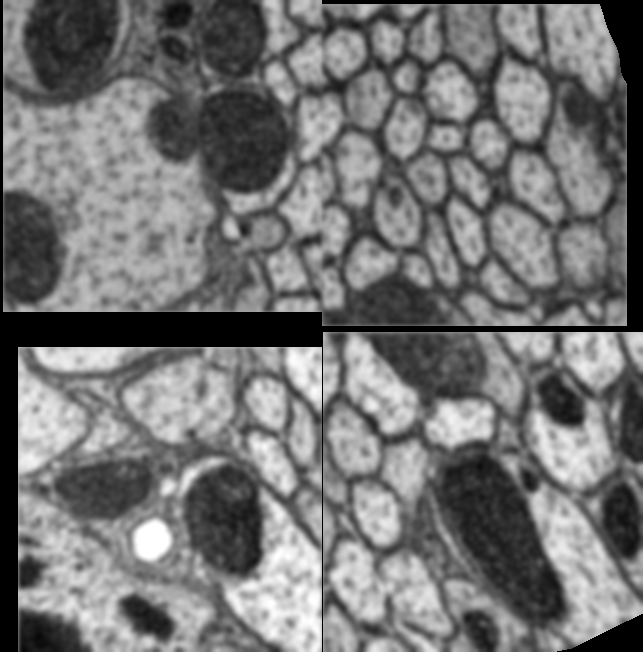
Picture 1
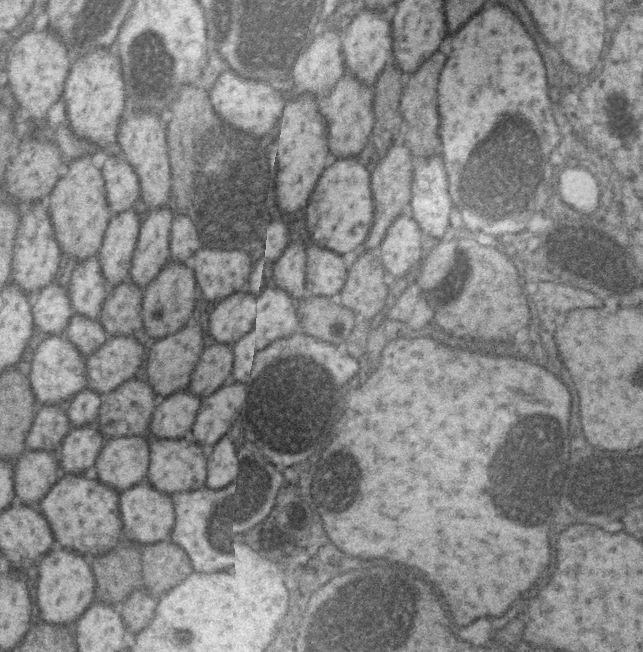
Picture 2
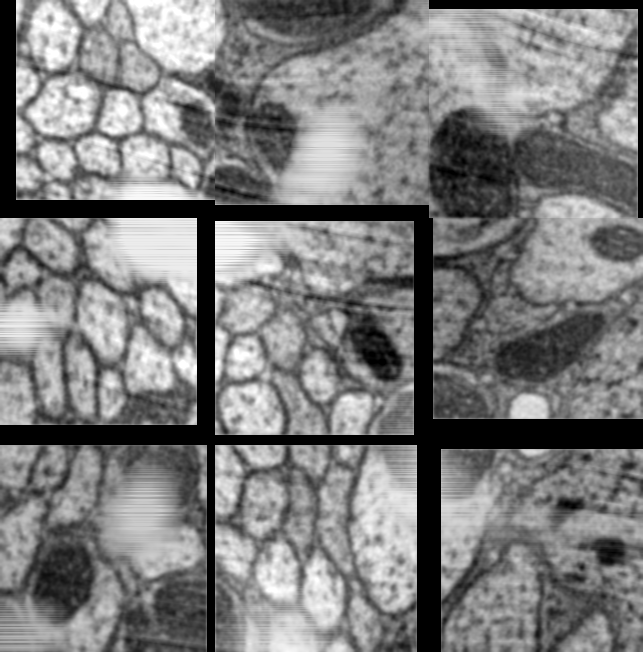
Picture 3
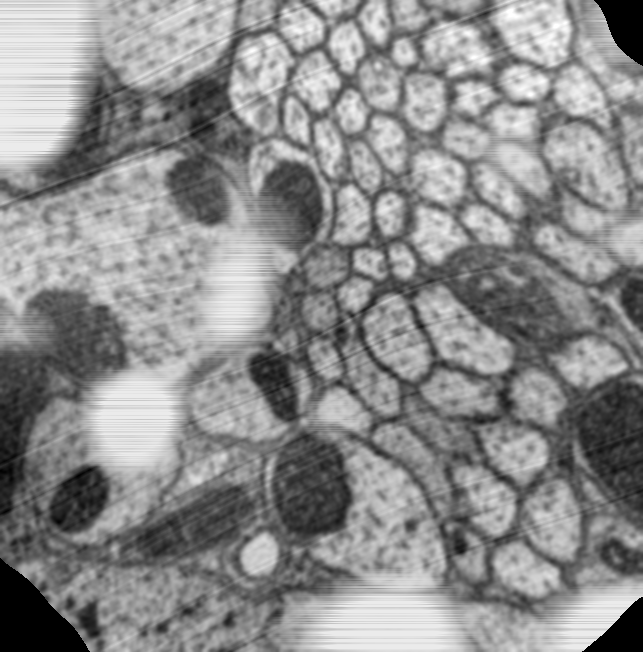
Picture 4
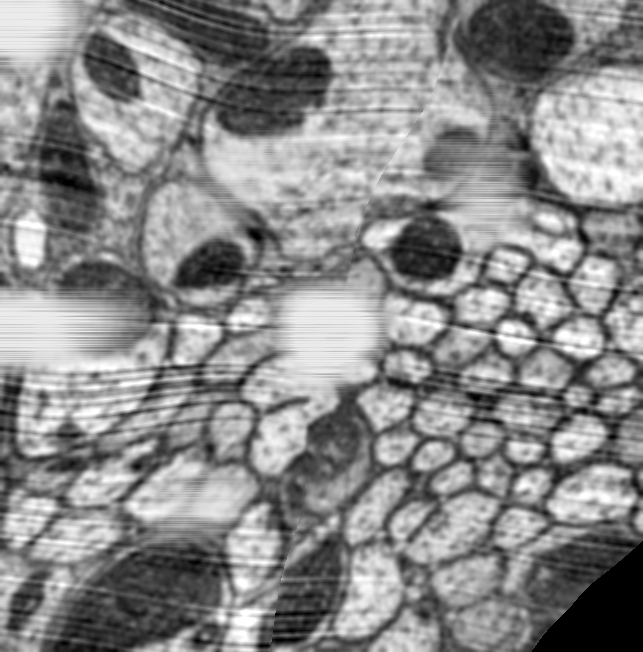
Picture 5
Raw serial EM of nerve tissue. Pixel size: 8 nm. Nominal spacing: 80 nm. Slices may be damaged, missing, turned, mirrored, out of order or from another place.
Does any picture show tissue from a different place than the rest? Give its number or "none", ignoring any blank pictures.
none

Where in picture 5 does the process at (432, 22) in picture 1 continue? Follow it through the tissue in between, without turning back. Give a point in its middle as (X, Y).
(613, 404)

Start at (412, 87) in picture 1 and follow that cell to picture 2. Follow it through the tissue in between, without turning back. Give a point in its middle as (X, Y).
(81, 407)

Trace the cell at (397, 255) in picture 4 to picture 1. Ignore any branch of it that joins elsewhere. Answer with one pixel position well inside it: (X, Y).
(331, 291)

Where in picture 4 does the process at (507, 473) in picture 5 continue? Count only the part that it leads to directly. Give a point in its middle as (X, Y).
(513, 122)

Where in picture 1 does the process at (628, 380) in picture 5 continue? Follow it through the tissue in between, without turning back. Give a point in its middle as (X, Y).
(388, 38)

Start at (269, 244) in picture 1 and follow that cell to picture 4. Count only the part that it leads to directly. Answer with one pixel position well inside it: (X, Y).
(323, 269)

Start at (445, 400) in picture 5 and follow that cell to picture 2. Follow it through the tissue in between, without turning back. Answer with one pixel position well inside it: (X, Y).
(168, 302)

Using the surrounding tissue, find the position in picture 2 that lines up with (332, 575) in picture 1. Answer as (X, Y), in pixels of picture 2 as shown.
(439, 32)

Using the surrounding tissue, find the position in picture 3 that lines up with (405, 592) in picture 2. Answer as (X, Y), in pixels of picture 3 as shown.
(359, 16)

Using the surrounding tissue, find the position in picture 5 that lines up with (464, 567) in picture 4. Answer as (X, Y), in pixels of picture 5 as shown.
(22, 480)

